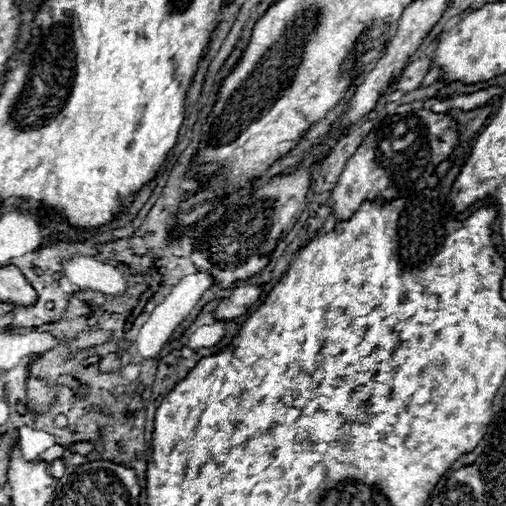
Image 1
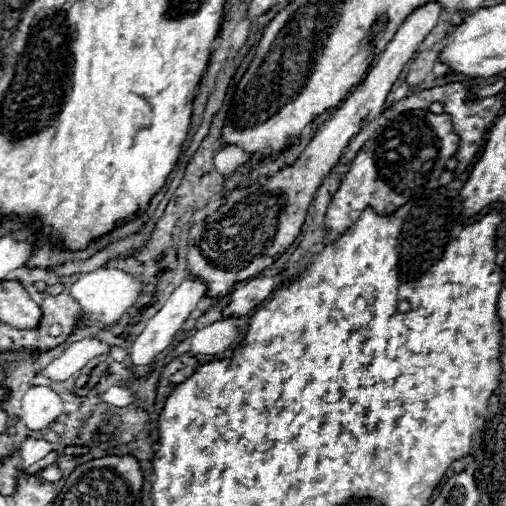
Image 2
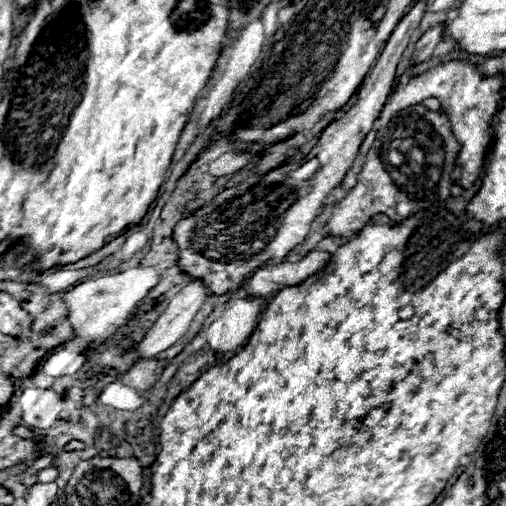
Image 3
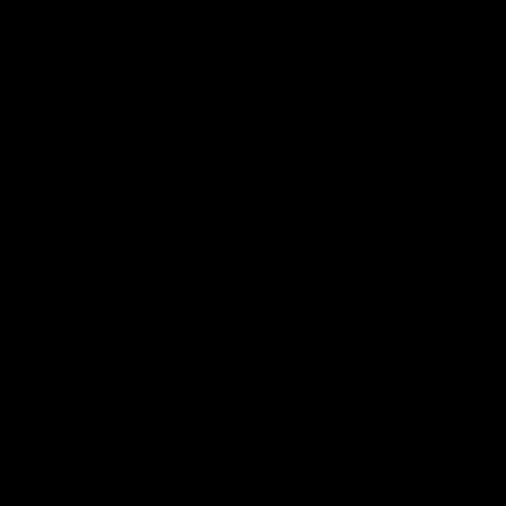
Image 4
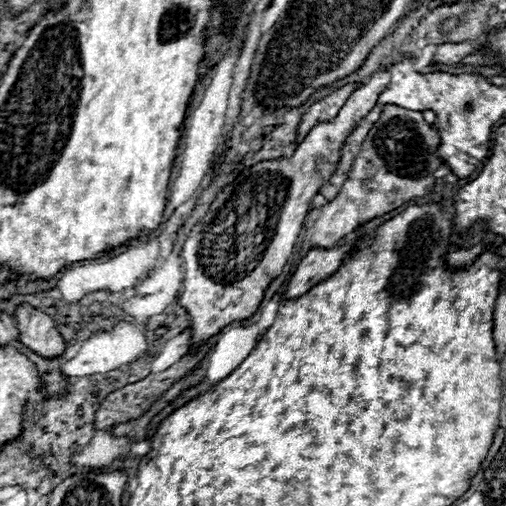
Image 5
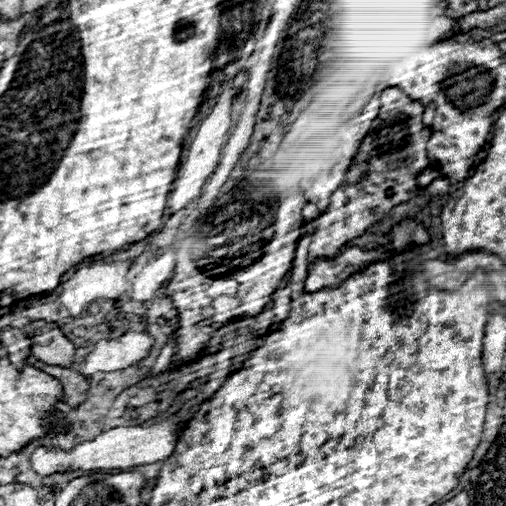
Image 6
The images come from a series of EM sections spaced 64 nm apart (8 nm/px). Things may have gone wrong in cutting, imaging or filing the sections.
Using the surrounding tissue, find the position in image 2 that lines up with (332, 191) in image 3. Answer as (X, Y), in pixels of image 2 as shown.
(320, 193)

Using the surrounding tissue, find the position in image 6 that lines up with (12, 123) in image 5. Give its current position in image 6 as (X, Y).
(12, 117)

